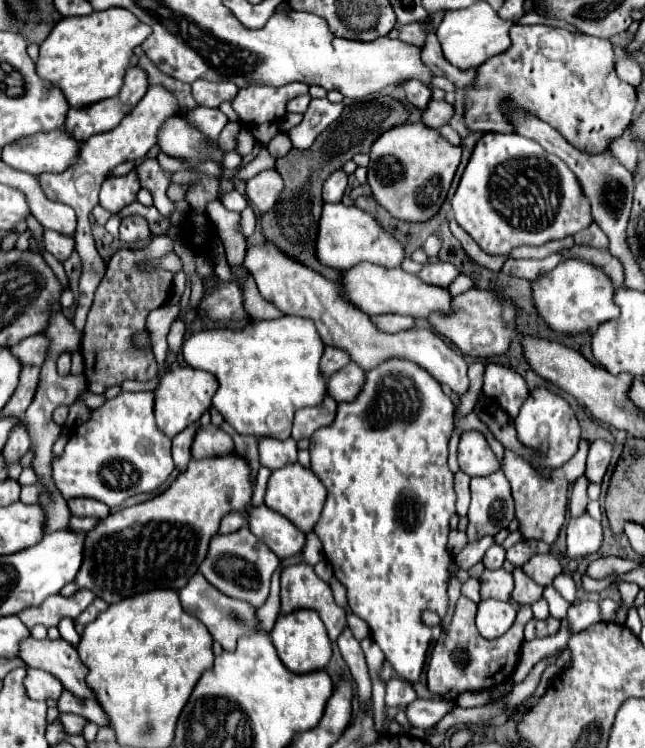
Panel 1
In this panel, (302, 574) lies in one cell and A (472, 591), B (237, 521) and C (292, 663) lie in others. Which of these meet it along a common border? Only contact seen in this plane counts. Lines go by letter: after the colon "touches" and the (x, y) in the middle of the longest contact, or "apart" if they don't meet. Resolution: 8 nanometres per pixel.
A: apart
B: apart
C: touches (315, 613)

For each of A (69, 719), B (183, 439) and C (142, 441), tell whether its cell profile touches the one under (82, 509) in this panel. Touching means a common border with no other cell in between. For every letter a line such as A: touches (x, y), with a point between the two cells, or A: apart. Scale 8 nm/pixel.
A: apart
B: apart
C: touches (90, 498)

